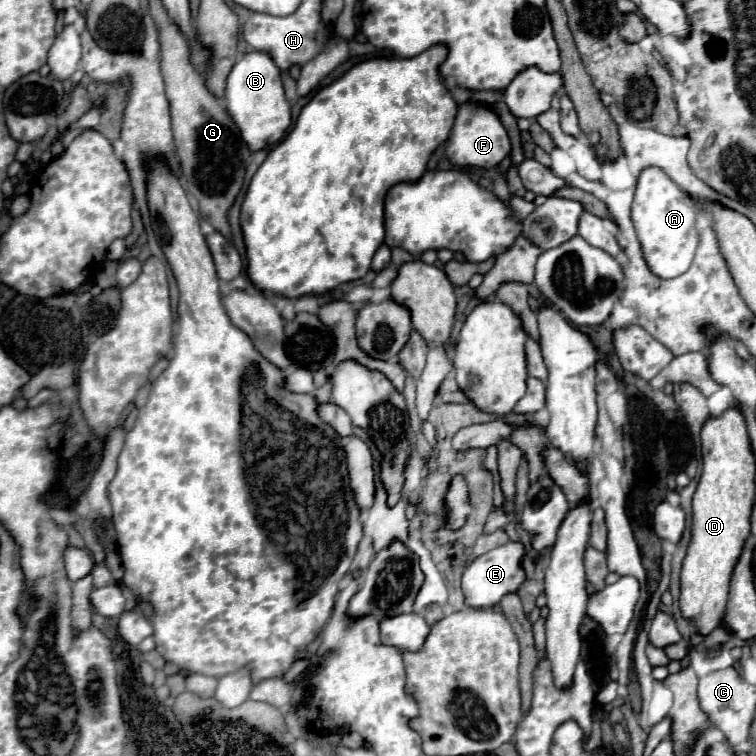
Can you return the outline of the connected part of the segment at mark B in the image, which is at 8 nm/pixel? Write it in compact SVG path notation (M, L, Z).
M248 52L242 56L240 62L234 64L226 80L226 102L228 114L240 128L240 136L250 148L250 152L258 152L266 146L278 144L292 124L290 104L284 96L280 70L264 52Z

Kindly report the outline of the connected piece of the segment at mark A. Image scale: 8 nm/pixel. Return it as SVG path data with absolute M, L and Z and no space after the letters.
M648 168L640 174L632 202L632 222L642 244L644 258L656 276L676 278L690 268L698 246L696 206L692 198L662 170Z

